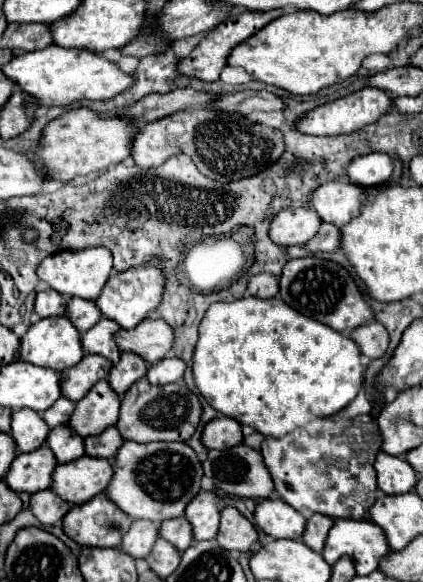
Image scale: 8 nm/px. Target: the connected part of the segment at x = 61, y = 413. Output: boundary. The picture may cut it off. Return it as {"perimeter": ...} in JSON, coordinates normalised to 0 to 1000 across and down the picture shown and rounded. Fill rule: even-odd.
{"perimeter":[[[139,684],[116,704],[106,704],[106,711],[102,711],[106,729],[116,735],[139,732],[139,729],[158,729],[173,711],[173,698],[177,698],[177,691],[163,691],[158,684]]]}

